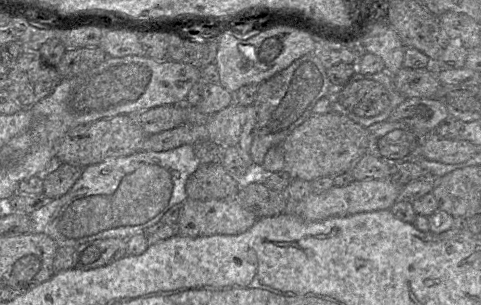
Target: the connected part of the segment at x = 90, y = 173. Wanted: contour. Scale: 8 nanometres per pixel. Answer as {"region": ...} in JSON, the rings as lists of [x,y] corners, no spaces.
{"region":[[[182,144],[178,147],[165,150],[165,151],[149,151],[149,150],[138,150],[129,155],[124,155],[121,157],[109,157],[104,159],[103,161],[95,164],[91,164],[82,169],[82,174],[74,186],[63,196],[53,199],[47,200],[47,202],[35,210],[32,214],[30,214],[30,218],[32,221],[32,233],[43,233],[49,236],[54,242],[58,245],[58,247],[77,247],[86,242],[108,239],[108,238],[120,238],[123,240],[127,240],[128,238],[143,234],[144,231],[153,225],[159,223],[163,217],[163,215],[174,206],[181,206],[187,199],[186,193],[186,182],[189,176],[201,165],[198,158],[196,157],[193,145],[192,144]]]}

